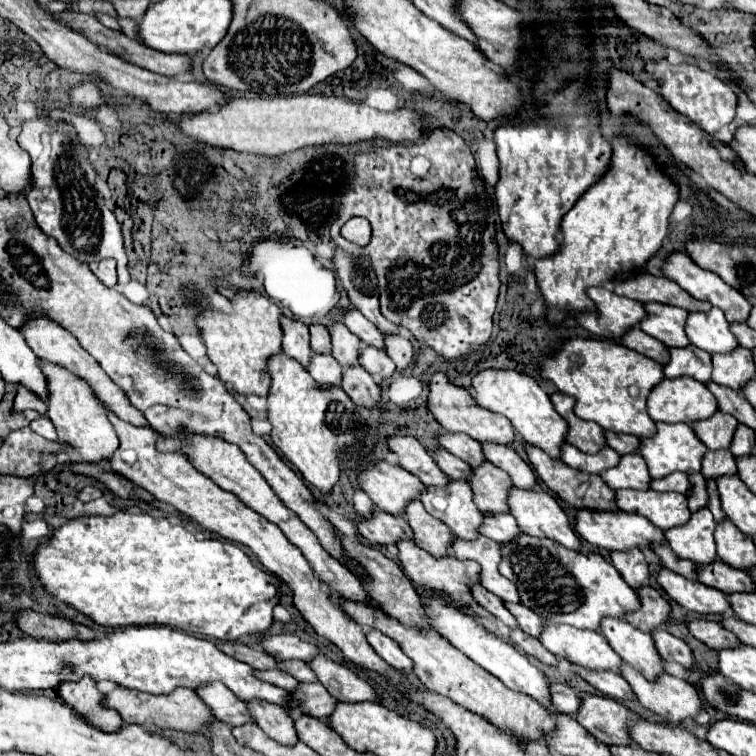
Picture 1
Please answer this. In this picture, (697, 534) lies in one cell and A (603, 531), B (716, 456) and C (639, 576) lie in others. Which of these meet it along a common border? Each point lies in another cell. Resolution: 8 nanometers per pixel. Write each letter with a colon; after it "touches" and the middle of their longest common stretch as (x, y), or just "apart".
A: touches (664, 537)
B: apart
C: apart

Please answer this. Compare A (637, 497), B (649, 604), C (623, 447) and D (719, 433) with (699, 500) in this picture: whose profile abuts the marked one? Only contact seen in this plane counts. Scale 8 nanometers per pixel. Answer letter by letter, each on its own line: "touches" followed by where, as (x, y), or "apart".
A: touches (687, 504)
B: apart
C: apart
D: apart

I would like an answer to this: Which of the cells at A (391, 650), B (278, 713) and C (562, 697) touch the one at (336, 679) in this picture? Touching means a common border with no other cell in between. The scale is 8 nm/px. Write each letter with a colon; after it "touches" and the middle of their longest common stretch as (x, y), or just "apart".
A: apart
B: apart
C: apart

